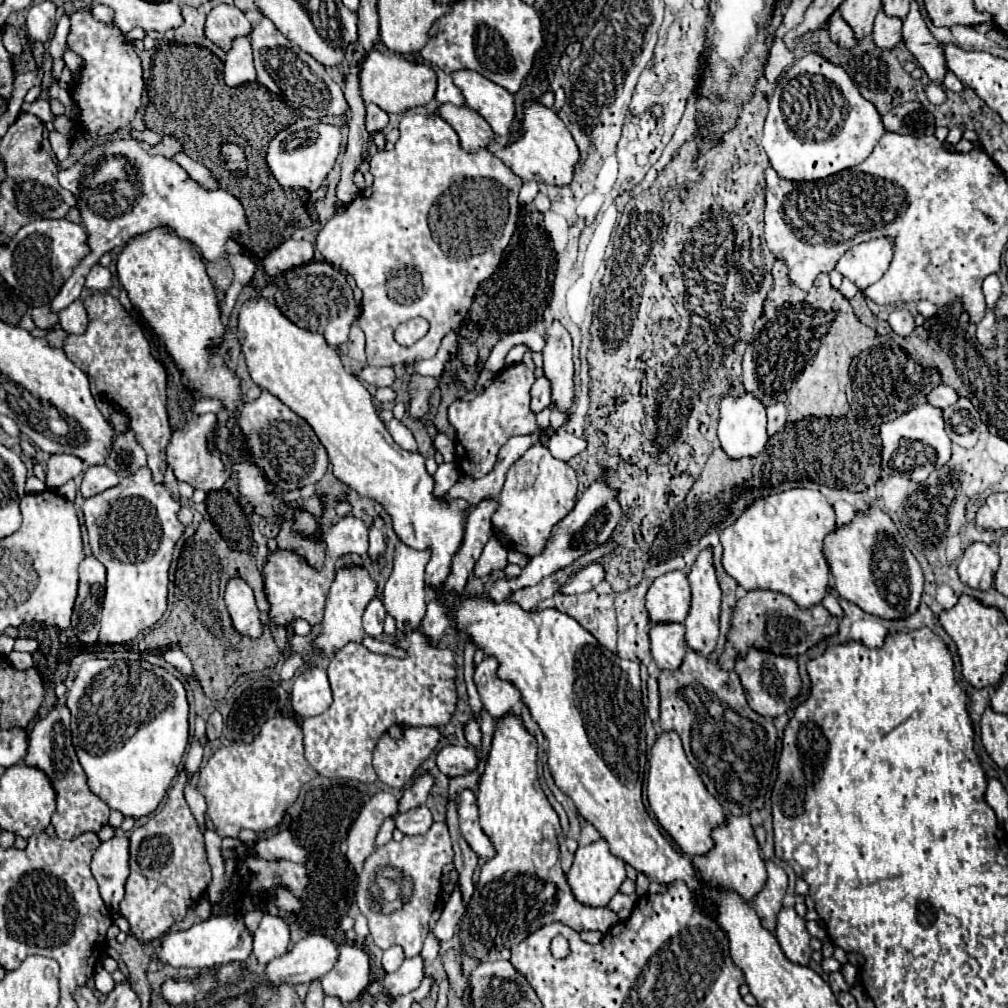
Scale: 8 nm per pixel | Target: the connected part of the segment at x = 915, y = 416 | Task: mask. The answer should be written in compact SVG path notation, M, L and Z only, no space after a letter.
M924 403L920 407L910 409L908 413L896 417L894 421L882 423L880 439L882 439L882 443L892 443L892 445L884 445L884 449L882 449L882 467L884 467L884 471L890 471L888 461L894 455L894 451L898 449L902 439L926 441L926 443L946 443L946 439L950 439L950 437L944 431L942 409Z

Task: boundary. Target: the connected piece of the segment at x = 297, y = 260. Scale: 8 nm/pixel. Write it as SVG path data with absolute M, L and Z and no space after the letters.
M288 239L278 249L274 249L262 263L264 263L264 271L270 277L276 277L276 275L280 275L284 271L306 265L312 259L314 259L314 247L312 247L310 241Z

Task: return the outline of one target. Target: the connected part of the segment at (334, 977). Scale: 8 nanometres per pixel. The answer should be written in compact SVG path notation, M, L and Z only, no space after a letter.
M340 945L338 963L320 983L326 995L338 995L344 1005L350 1005L370 985L370 955L354 945Z

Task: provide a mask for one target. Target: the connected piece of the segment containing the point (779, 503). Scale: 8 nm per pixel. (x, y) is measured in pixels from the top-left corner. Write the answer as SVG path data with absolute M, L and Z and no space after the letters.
M790 489L778 495L770 495L768 499L756 501L746 513L732 525L726 527L720 535L724 555L722 565L730 577L738 581L746 591L750 589L770 589L782 595L788 595L798 607L810 609L828 593L828 577L830 567L824 557L822 545L824 537L836 529L836 517L832 505L826 501L826 497L820 491L814 489Z

